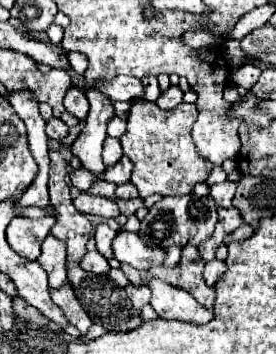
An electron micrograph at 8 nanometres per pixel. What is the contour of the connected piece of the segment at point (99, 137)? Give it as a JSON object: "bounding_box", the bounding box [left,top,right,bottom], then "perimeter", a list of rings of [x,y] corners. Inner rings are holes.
{"bounding_box":[71,84,115,174],"perimeter":[[[87,84],[85,96],[90,104],[89,116],[85,120],[83,132],[71,144],[71,152],[81,160],[87,170],[101,174],[105,170],[101,160],[101,148],[107,136],[107,124],[115,116],[115,110],[112,101],[97,88],[93,88],[93,84]]]}

